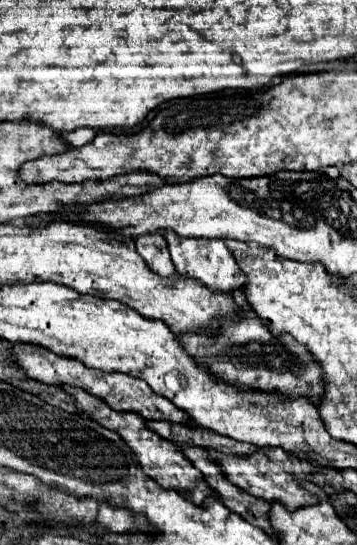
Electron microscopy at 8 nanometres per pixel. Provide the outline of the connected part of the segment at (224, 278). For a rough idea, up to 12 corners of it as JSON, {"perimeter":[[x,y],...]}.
{"perimeter":[[165,231],[179,275],[221,293],[247,277],[221,239]]}

